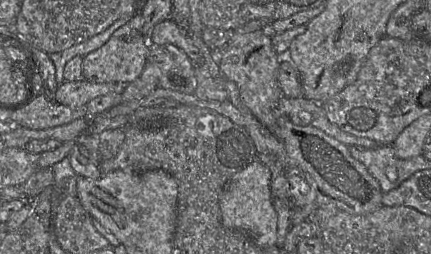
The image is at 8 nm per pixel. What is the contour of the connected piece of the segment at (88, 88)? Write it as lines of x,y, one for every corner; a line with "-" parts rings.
87,80
64,81
57,88
55,101
70,108
78,108
99,96
111,93
122,94
127,85
124,83
93,83

